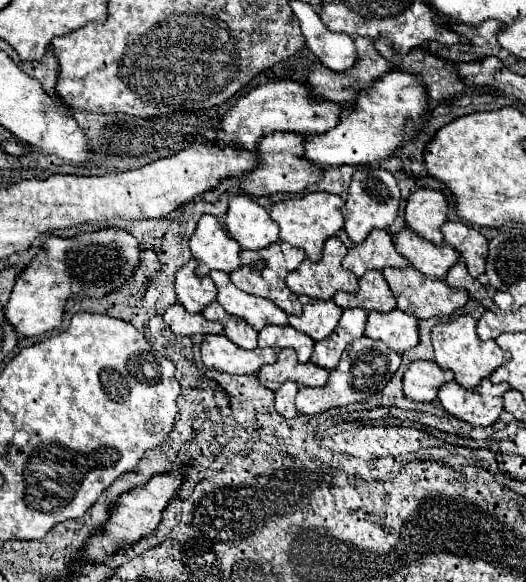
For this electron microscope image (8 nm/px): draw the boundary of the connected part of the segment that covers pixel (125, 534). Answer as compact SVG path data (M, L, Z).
M174 470L174 472L166 472L166 474L156 474L150 478L150 482L142 488L134 488L132 492L128 492L126 496L122 496L114 510L110 520L106 522L106 528L102 532L98 532L92 540L88 540L86 546L86 558L92 562L104 562L112 552L116 552L122 546L128 546L136 540L140 540L142 536L148 536L156 524L162 518L162 510L166 508L168 500L176 496L176 490L180 488L180 482L184 480L184 470Z

